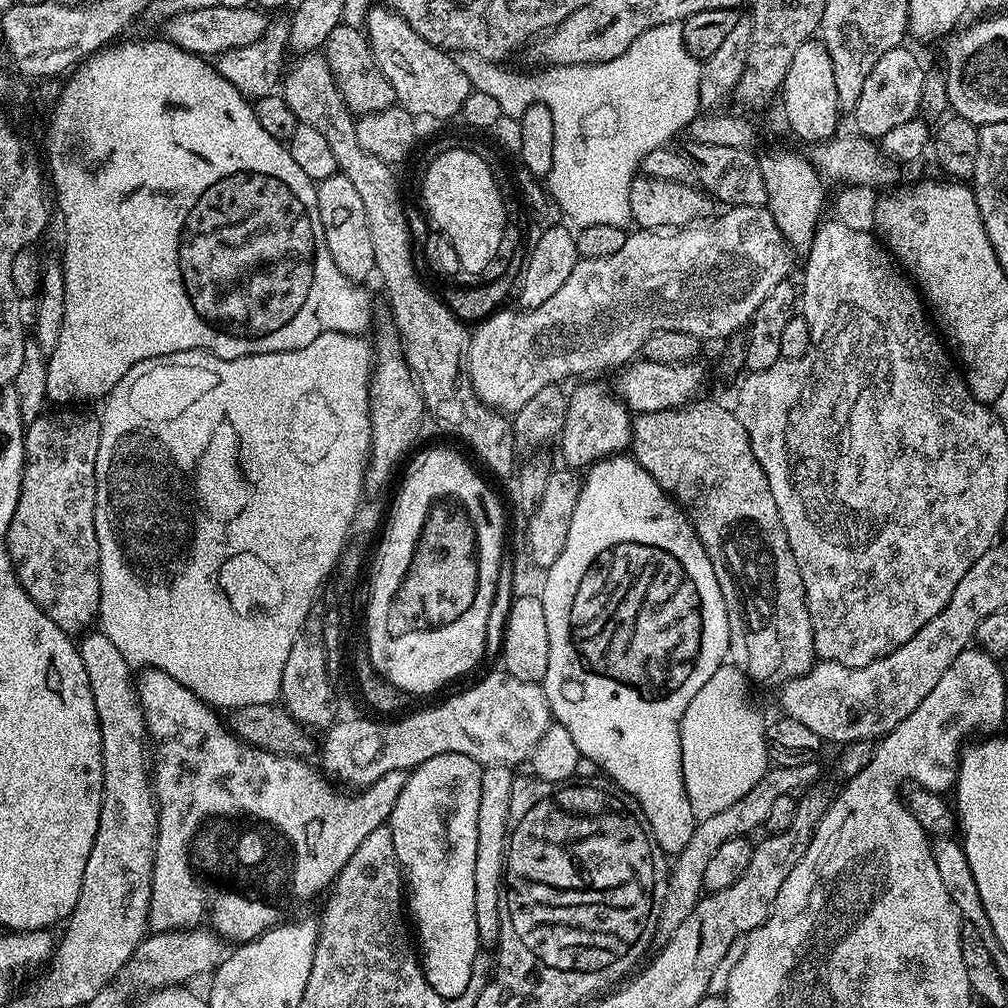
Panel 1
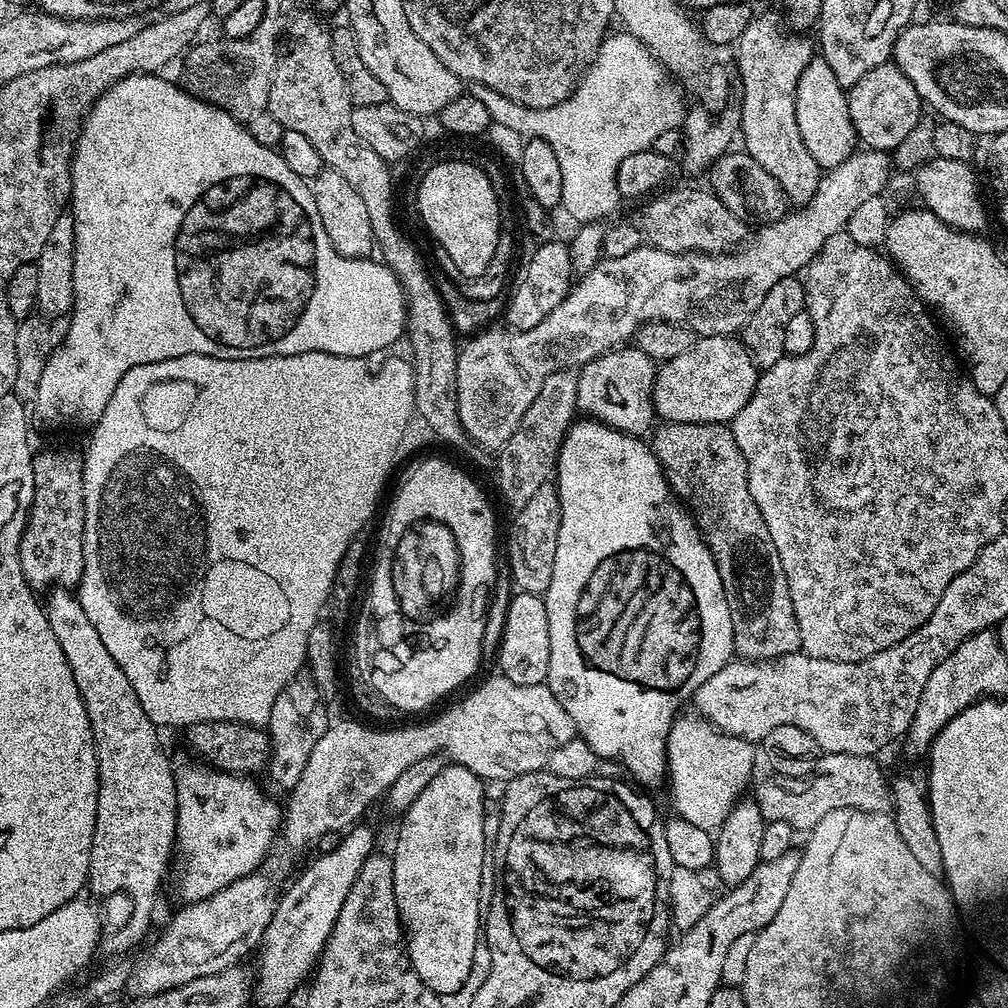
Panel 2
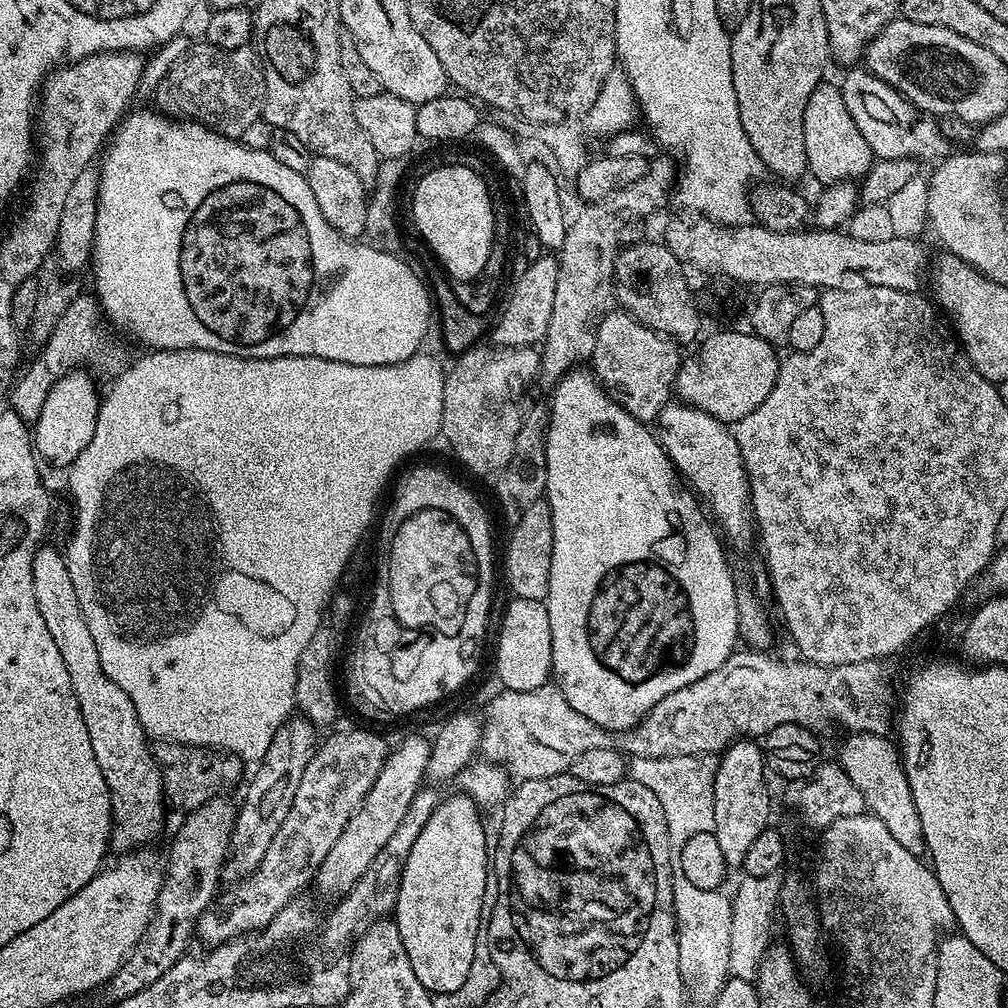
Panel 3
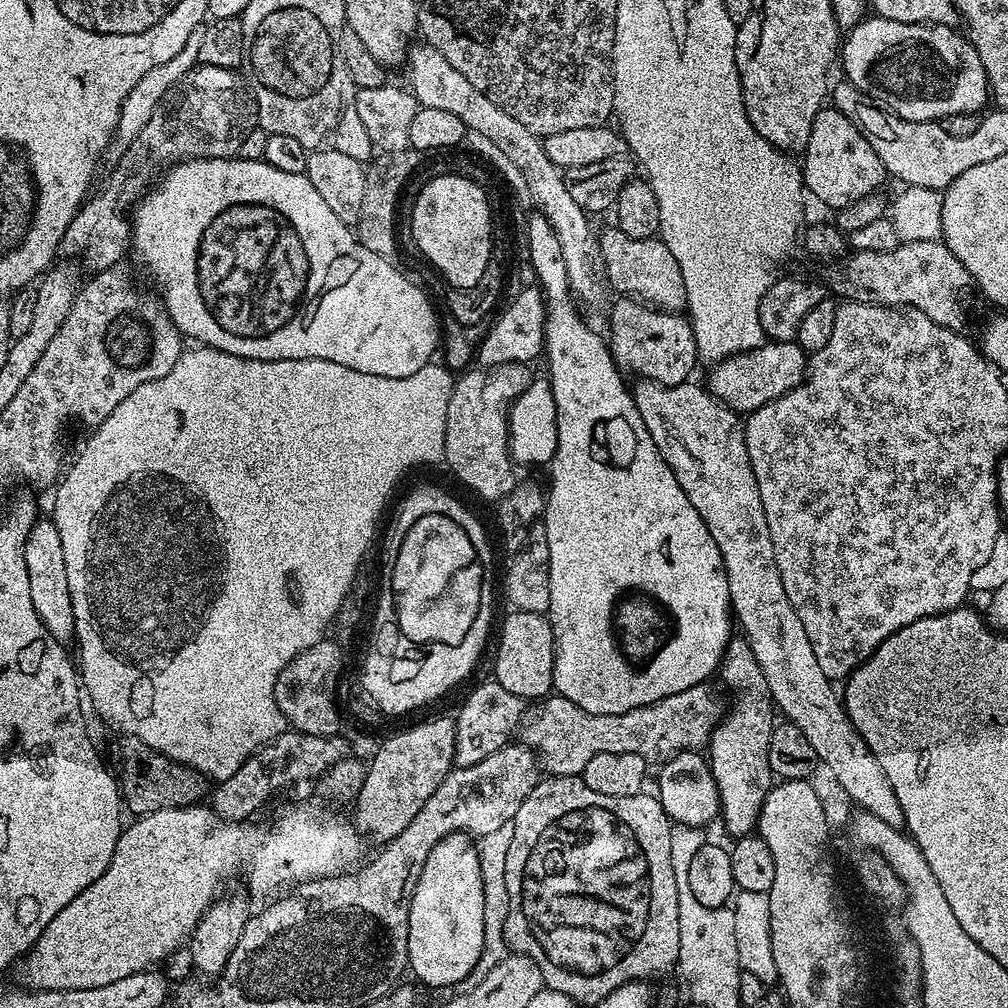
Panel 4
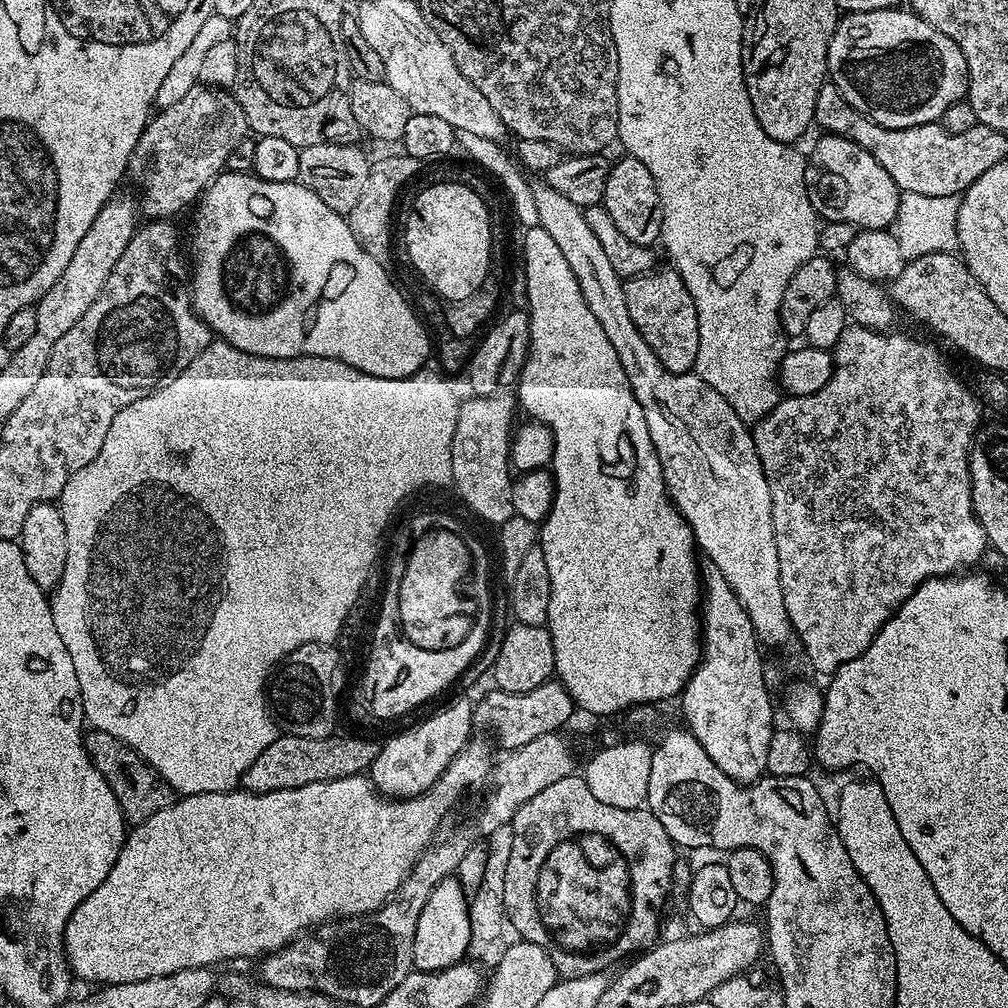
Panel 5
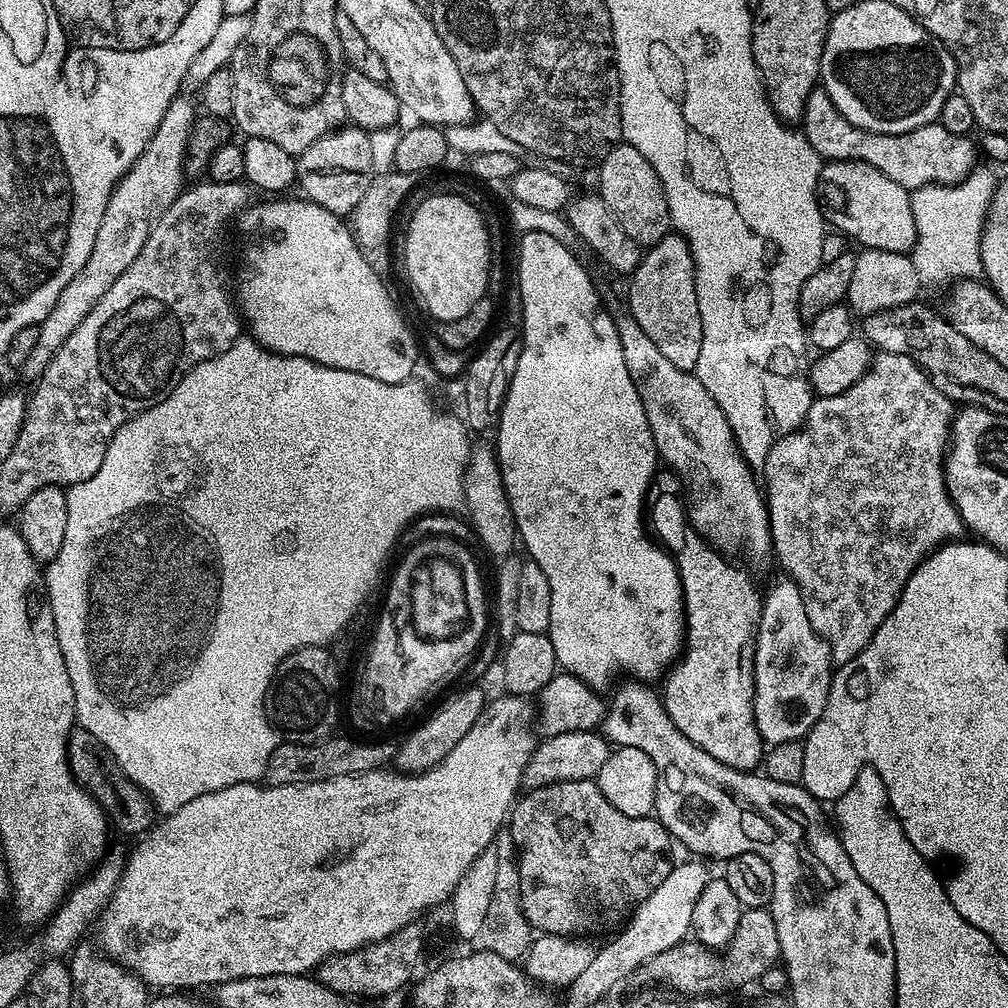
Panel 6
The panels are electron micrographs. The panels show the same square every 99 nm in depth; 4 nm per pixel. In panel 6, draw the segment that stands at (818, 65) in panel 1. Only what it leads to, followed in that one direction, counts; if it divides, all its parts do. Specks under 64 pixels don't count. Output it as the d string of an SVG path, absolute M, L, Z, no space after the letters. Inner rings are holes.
M829 160L820 165L816 194L825 221L835 231L847 237L849 241L857 240L861 249L873 248L874 250L890 250L908 254L913 251L911 248L915 244L917 247L918 226L914 222L914 210L909 189L898 186L898 182L890 182L890 178L886 178L886 174L882 174L882 170L874 170L874 166L857 160Z

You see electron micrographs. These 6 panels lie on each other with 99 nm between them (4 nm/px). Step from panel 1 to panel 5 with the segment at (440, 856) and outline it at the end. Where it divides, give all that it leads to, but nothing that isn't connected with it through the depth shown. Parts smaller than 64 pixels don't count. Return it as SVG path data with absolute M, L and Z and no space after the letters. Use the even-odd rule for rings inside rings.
M456 878L438 882L434 894L426 898L422 914L418 914L418 930L414 930L414 958L412 963L418 972L441 972L461 963L470 952L469 893L464 893Z

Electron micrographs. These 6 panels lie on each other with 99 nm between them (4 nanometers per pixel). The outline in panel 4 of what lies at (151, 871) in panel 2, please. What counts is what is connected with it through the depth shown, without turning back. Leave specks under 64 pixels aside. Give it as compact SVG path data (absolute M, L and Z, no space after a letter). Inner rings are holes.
M51 518L37 519L26 538L26 574L30 578L30 599L42 626L60 644L71 645L76 635L74 602L70 598L70 578L66 578L66 558L62 558L62 534L58 534Z

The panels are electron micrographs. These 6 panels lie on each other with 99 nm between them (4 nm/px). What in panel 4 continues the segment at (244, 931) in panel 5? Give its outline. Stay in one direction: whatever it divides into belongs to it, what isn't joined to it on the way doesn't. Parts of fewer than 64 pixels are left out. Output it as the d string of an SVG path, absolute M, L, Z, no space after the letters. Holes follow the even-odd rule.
M312 804L290 805L273 822L272 829L262 836L257 836L260 832L258 825L229 822L208 806L163 808L131 822L129 828L127 825L121 831L114 858L102 878L86 886L74 902L62 906L62 910L54 914L54 922L50 922L36 939L36 947L23 957L24 980L29 989L38 992L94 990L94 986L110 986L110 982L118 982L118 978L130 978L130 974L146 972L159 965L156 964L159 960L166 959L183 944L185 947L200 919L216 901L221 891L220 883L230 879L249 854L252 860L248 866L247 887L253 893L272 892L275 888L291 890L308 880L347 873L351 869L348 867L360 856L356 851L356 840L360 836L355 823L336 812L324 814Z

